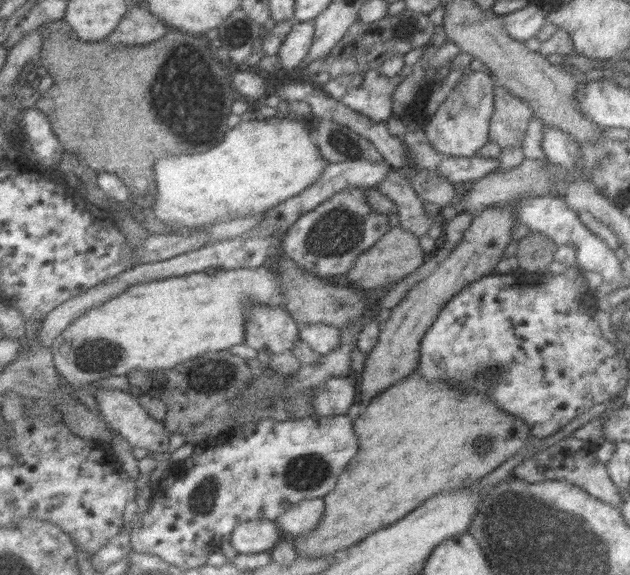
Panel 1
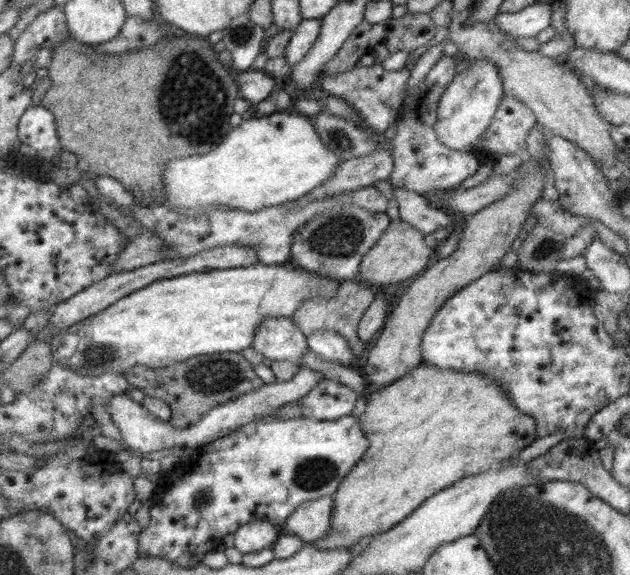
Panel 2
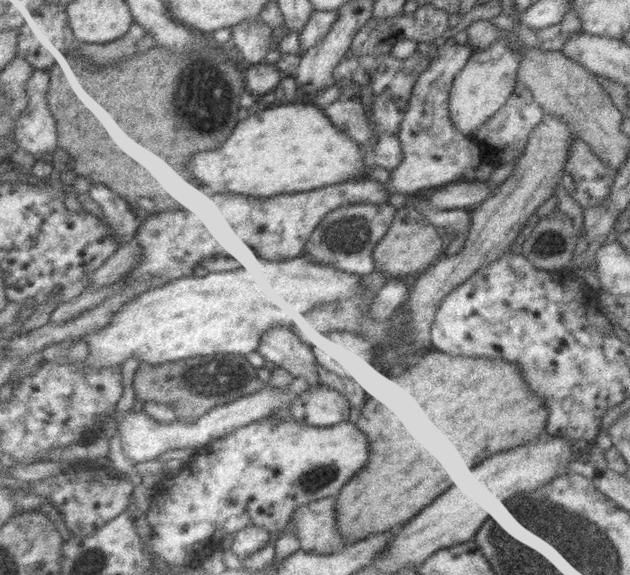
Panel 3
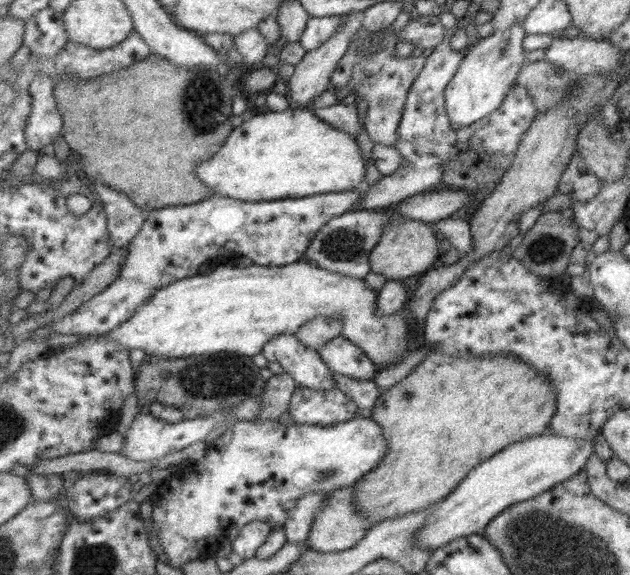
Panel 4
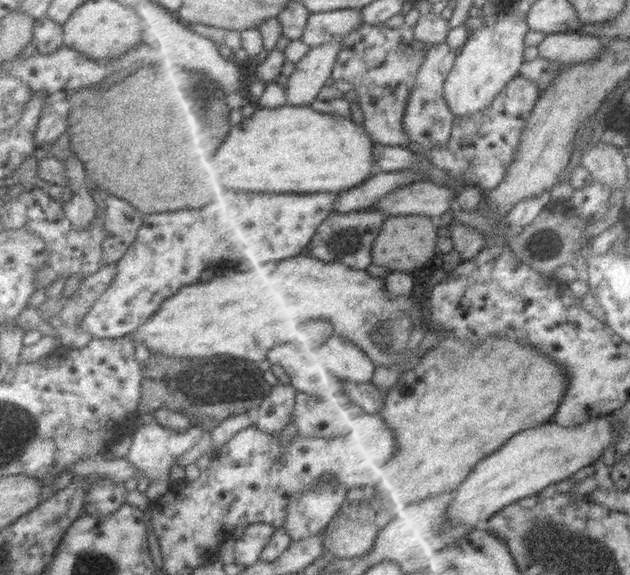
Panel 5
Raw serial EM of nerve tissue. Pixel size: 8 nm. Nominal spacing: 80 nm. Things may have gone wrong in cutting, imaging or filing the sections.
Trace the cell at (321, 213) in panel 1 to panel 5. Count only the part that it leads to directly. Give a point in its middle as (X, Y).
(346, 237)

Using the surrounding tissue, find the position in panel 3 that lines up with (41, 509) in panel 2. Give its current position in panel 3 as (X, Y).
(35, 514)

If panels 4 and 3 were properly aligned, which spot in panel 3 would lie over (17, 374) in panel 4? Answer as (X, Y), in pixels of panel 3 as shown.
(9, 382)

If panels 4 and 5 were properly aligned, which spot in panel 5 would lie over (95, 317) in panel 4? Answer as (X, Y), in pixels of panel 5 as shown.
(97, 322)

